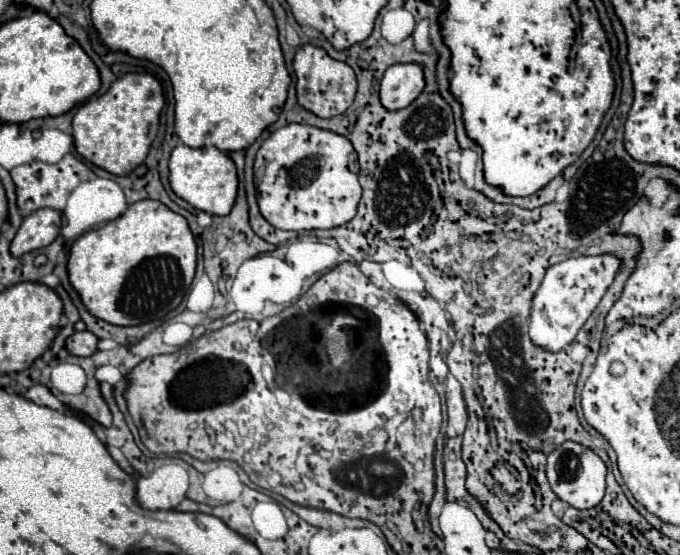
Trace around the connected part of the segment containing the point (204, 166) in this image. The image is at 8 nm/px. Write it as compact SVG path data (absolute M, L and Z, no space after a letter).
M178 145L174 147L170 157L170 187L178 197L188 201L194 209L206 211L210 215L228 215L238 195L236 165L228 157L228 153L216 147L192 149L186 145Z

